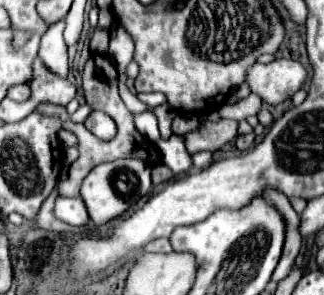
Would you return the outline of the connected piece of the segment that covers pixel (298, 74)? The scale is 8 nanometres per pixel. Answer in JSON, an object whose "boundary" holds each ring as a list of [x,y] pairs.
{"boundary":[[[274,60],[270,64],[256,62],[246,70],[246,84],[264,104],[280,104],[302,88],[308,72],[298,60]]]}

